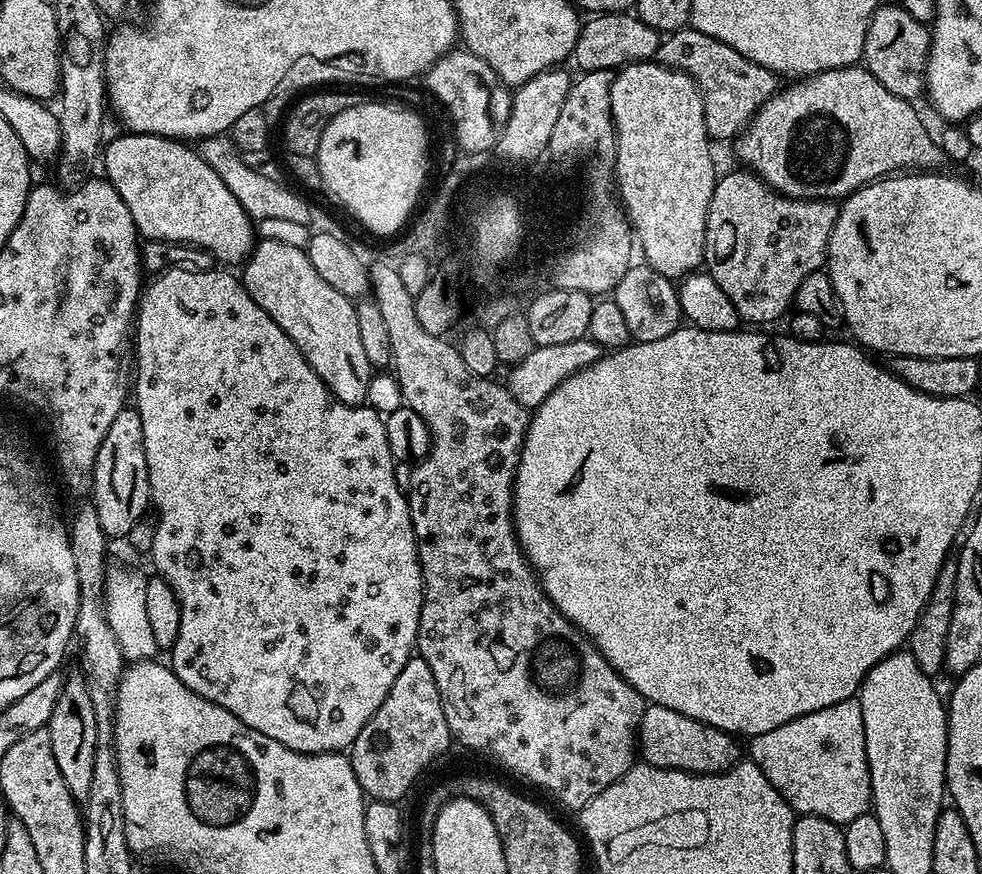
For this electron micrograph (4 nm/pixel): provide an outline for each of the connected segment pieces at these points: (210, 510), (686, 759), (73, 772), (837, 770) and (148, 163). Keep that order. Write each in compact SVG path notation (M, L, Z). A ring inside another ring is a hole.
M175 266L167 269L169 272L161 274L157 280L147 281L146 287L140 293L138 307L134 313L134 344L136 340L136 364L134 360L134 407L142 420L142 438L144 439L144 454L146 470L148 471L148 495L151 507L154 509L156 529L154 530L153 546L150 551L152 564L156 567L155 575L165 580L174 590L174 594L180 603L180 621L178 622L178 638L170 650L170 667L176 673L177 678L188 687L194 694L230 710L234 718L238 718L248 728L253 728L258 734L266 734L266 738L274 738L274 742L282 742L295 752L339 752L351 749L352 743L362 734L362 726L370 722L372 715L386 702L386 694L390 694L390 686L394 686L394 678L402 674L402 666L414 655L416 648L416 635L418 634L418 622L420 611L424 601L424 579L420 569L420 559L416 549L416 535L408 509L408 497L402 487L402 480L396 477L397 461L390 454L390 442L386 442L386 430L384 429L384 416L375 409L364 404L344 404L337 400L328 387L318 378L318 374L306 362L304 355L290 342L290 338L250 298L250 294L244 288L239 279L231 276L231 271L213 270L210 272L191 272L185 268Z
M657 704L645 707L638 729L638 752L643 763L653 764L655 768L672 768L676 772L727 772L738 760L735 743L737 741L729 733L694 718L686 718L686 714L678 714L678 710L666 710L666 706Z
M81 671L67 673L63 690L59 694L54 710L51 711L46 727L50 734L54 760L62 773L67 789L77 803L85 803L94 773L97 730L94 707L87 692L85 675Z
M859 699L843 700L826 710L794 718L778 730L751 737L750 758L766 774L766 778L782 794L793 812L806 816L821 816L838 825L849 824L863 812L869 811L872 802L872 787L866 758L866 738L862 726L862 706Z
M123 134L117 140L110 139L103 145L102 160L104 158L104 172L103 175L114 186L114 190L118 190L118 194L122 198L122 202L126 202L126 206L130 210L130 218L134 222L137 233L141 237L144 236L148 240L169 240L167 243L172 246L191 246L193 248L200 248L204 252L209 252L213 261L222 263L224 266L232 266L228 264L239 265L241 261L247 257L248 253L254 247L254 221L251 216L246 214L246 210L242 210L242 206L231 194L226 190L226 186L214 174L214 170L204 161L203 155L199 151L196 152L195 147L189 146L187 143L181 142L176 138L169 138L166 136L142 136L139 134Z

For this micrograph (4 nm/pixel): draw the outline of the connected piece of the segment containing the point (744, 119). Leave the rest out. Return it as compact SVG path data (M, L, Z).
M691 26L680 28L667 38L661 39L655 54L659 63L686 72L704 93L704 113L709 137L716 140L735 141L747 129L752 115L778 90L777 73L759 68L738 50L726 46L726 42L710 38Z

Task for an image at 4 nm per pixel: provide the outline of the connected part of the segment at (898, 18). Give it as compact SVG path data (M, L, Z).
M881 3L870 18L864 43L863 67L868 69L890 94L903 100L919 101L925 95L924 68L928 65L928 47L931 42L929 29L922 22L910 18L899 3Z

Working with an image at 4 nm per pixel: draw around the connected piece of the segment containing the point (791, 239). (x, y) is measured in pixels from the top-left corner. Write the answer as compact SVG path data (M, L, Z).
M743 171L728 172L725 176L723 173L716 181L706 218L703 267L722 286L722 294L734 302L734 310L738 310L745 325L768 326L764 324L774 323L793 307L798 286L802 286L805 278L825 267L830 234L840 209L830 200L795 200L783 196L755 172Z

